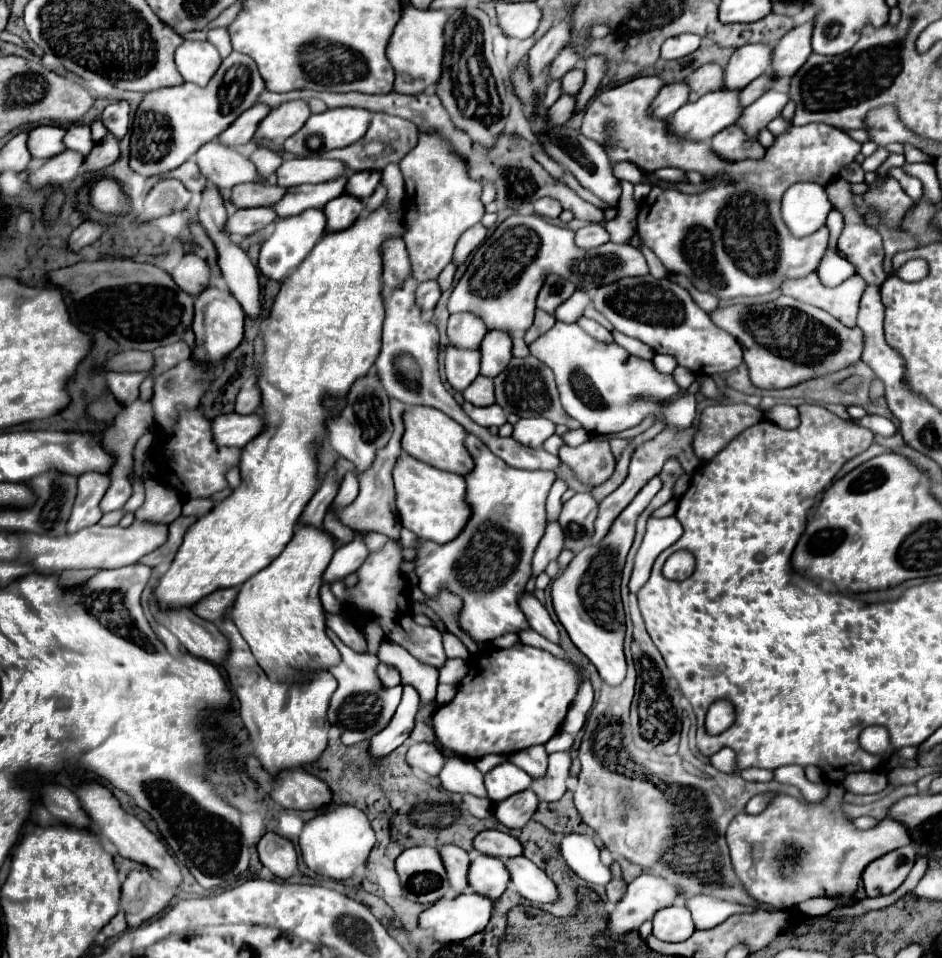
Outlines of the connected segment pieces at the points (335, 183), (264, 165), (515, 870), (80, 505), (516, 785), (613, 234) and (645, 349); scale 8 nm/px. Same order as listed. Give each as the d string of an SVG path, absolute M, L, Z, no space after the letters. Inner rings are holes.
M338 176L322 184L302 184L302 186L288 188L282 202L276 202L272 208L276 210L278 218L288 218L308 208L324 208L332 198L344 194L346 182L348 176Z
M254 150L254 158L250 158L254 164L256 164L256 170L258 170L258 176L268 180L276 168L282 164L280 158L274 158L274 154L270 154L270 150Z
M524 856L510 858L506 862L506 868L510 870L512 876L510 886L514 886L526 900L540 902L540 904L550 904L558 900L556 884L532 860Z
M84 472L78 476L78 496L72 508L72 516L68 520L70 532L98 524L98 520L102 518L98 502L102 500L106 486L108 486L108 474Z
M504 762L484 776L488 798L494 802L502 802L512 794L528 790L530 782L532 778L512 762Z
M620 180L622 186L622 200L618 208L618 218L612 222L606 222L606 230L610 234L610 242L628 242L636 234L636 216L638 216L638 204L632 198L634 186L626 180Z
M614 330L614 342L620 344L622 348L626 348L630 354L634 354L638 358L644 358L644 360L652 360L654 358L654 350L650 350L650 346L646 346L646 344L642 344L638 340L632 340L632 338L616 332L616 330Z

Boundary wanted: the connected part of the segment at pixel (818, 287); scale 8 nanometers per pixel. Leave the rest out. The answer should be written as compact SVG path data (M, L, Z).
M812 272L804 278L784 280L780 286L782 294L826 310L830 316L834 316L848 328L856 326L858 304L860 304L864 288L866 288L866 282L858 274L850 276L848 280L844 280L842 284L834 288L828 288L818 278L818 272Z

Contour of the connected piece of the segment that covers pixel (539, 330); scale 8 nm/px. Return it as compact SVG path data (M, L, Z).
M536 310L536 318L534 318L534 324L528 328L524 340L526 344L532 344L538 336L542 336L544 332L548 332L552 326L556 324L556 318L548 312L542 312L542 310Z

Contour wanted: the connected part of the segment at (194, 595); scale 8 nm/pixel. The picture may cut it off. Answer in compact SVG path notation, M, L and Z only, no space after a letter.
M382 204L366 218L358 218L350 228L324 234L294 274L282 282L272 306L270 324L264 330L264 362L260 366L262 376L258 378L266 430L242 450L242 484L232 490L226 500L216 504L210 514L202 516L186 530L184 542L178 548L170 568L164 576L160 576L158 586L152 592L156 606L162 610L192 608L216 590L244 584L250 576L264 570L290 542L294 522L298 522L296 518L306 508L306 502L314 494L318 482L310 442L324 436L324 420L330 416L330 412L322 406L322 400L332 394L342 402L352 382L364 376L380 354L384 322L382 244L388 238L402 238L404 232L404 212L392 212L388 204Z

